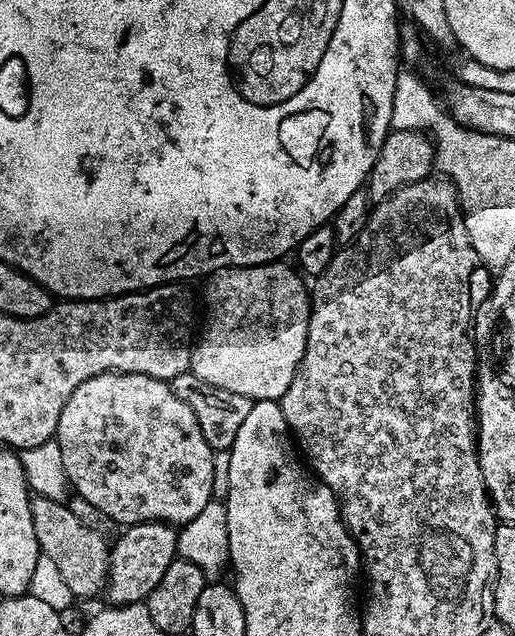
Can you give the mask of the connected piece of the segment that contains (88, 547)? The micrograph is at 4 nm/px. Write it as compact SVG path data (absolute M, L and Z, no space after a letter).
M33 495L30 499L30 514L34 518L34 534L38 538L38 546L46 558L54 561L54 566L62 574L62 580L69 587L73 597L96 596L105 591L108 578L109 541L102 534L82 526L82 522L71 513L69 505L59 500L51 500L45 496Z

